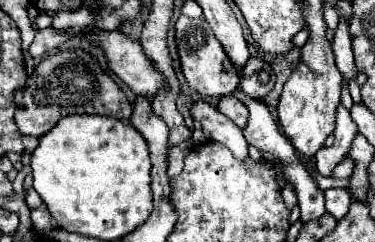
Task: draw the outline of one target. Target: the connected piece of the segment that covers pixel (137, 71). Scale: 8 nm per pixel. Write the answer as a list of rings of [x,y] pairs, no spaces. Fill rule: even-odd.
[[[93,32],[93,42],[105,50],[109,68],[131,88],[133,94],[155,100],[167,88],[163,74],[155,68],[143,46],[121,32]]]

